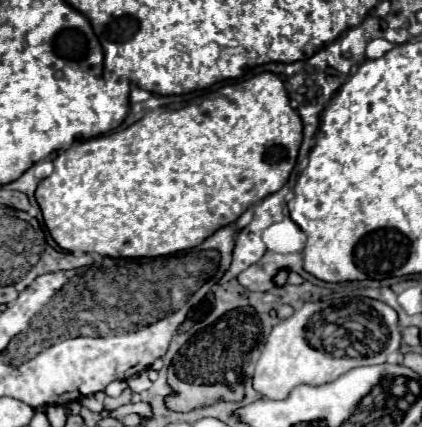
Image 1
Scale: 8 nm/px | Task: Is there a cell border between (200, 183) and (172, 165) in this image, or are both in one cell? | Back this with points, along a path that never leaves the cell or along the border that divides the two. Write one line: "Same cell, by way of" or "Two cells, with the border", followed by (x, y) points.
Same cell, by way of (200, 190), (180, 203), (178, 197), (169, 188), (166, 168)

